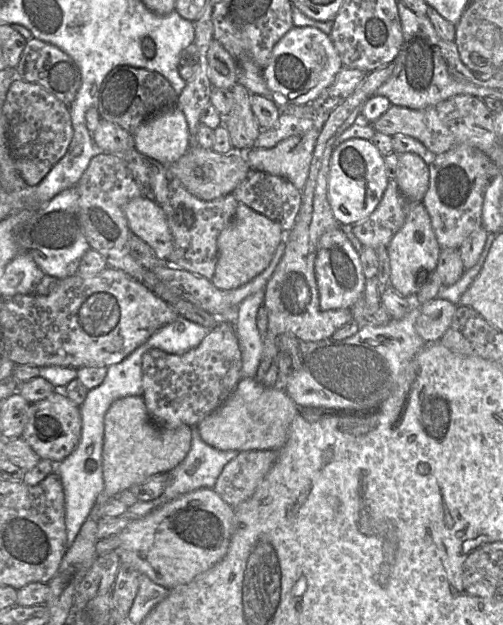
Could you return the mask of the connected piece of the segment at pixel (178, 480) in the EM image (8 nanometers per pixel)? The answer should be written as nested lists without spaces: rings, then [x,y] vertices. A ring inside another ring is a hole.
[[[191,427],[191,436],[190,450],[184,460],[169,472],[169,482],[163,493],[154,500],[147,502],[138,500],[137,503],[128,507],[131,520],[145,516],[155,508],[182,494],[199,488],[213,488],[224,466],[239,454],[238,451],[221,451],[207,445],[201,439],[197,427]]]

